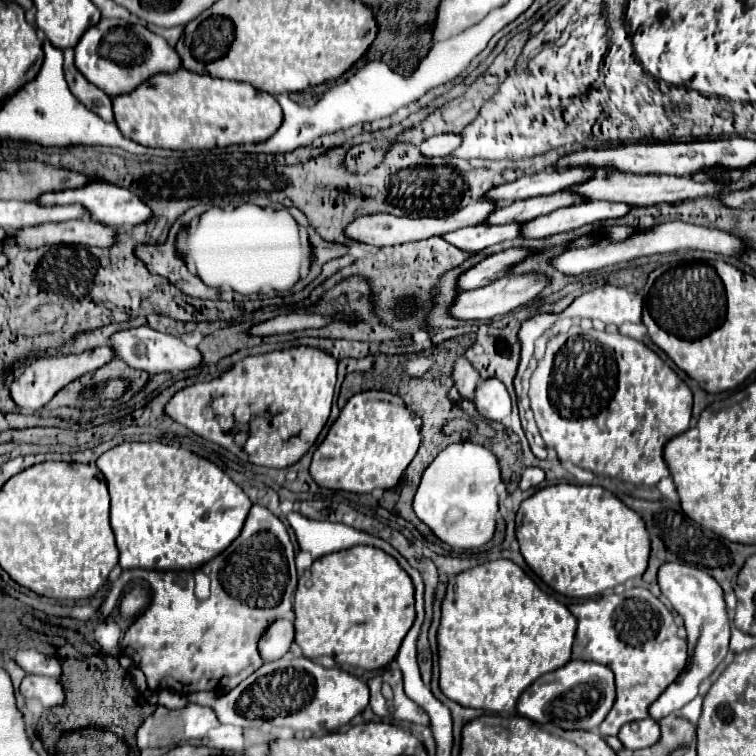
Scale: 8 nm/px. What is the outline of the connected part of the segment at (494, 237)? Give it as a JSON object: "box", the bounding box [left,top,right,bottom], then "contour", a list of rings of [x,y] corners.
{"box":[443,224,521,254],"contour":[[[481,224],[481,226],[461,228],[451,234],[445,234],[443,240],[459,250],[475,254],[487,246],[493,246],[503,240],[511,240],[511,238],[519,236],[519,230],[517,230],[519,226],[521,224],[505,224],[505,226],[483,226]]]}

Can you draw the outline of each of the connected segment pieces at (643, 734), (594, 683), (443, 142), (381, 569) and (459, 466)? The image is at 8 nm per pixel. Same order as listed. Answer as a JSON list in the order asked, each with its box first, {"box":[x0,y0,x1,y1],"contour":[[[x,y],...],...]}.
[{"box":[617,718,659,750],"contour":[[[645,718],[639,722],[629,722],[617,734],[623,748],[639,750],[655,744],[659,740],[659,724],[653,718]]]},{"box":[517,660,615,730],"contour":[[[569,660],[557,672],[549,672],[531,684],[517,702],[517,714],[541,724],[555,724],[565,730],[597,730],[615,702],[613,672],[597,662]]]},{"box":[421,134,461,156],"contour":[[[441,134],[441,136],[431,136],[429,140],[425,140],[421,144],[421,154],[425,156],[447,156],[453,152],[453,148],[457,150],[461,144],[461,136],[459,134]]]},{"box":[293,546,415,670],"contour":[[[353,546],[335,554],[317,558],[307,574],[299,578],[293,600],[295,612],[295,642],[307,658],[331,656],[339,666],[351,664],[365,670],[379,670],[395,658],[405,634],[415,620],[413,584],[397,560],[373,546]]]},{"box":[413,440,499,550],"contour":[[[467,440],[451,444],[423,472],[413,500],[413,512],[445,544],[465,550],[479,548],[487,544],[495,532],[499,482],[499,464],[491,450]]]}]

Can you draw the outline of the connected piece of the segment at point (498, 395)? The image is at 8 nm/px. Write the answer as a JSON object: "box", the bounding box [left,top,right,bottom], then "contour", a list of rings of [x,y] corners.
{"box":[473,378,511,420],"contour":[[[497,378],[481,380],[481,384],[475,390],[473,402],[479,414],[485,416],[487,420],[505,420],[511,414],[509,392],[505,384],[501,384],[501,380]]]}

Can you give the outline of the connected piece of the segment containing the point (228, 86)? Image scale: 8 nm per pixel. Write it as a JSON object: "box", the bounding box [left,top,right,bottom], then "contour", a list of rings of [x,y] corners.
{"box":[113,68,283,150],"contour":[[[179,68],[177,72],[161,72],[139,84],[133,92],[125,96],[113,96],[113,114],[115,124],[121,128],[121,134],[129,136],[129,140],[149,146],[149,148],[165,148],[165,150],[199,150],[213,146],[231,146],[231,144],[251,144],[267,140],[283,122],[281,106],[275,96],[255,90],[245,82],[221,80],[207,74],[195,74],[191,70]]]}

